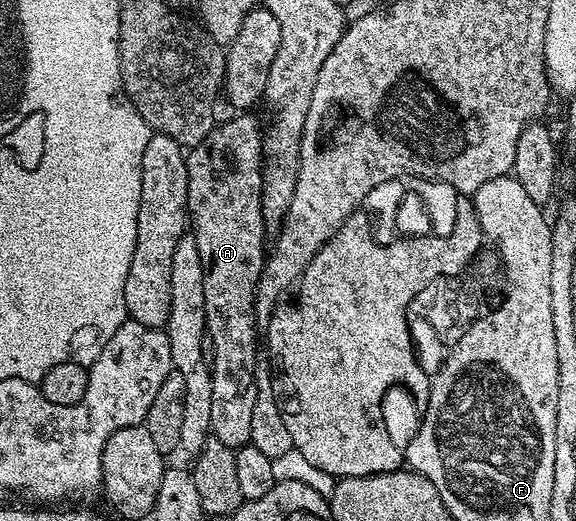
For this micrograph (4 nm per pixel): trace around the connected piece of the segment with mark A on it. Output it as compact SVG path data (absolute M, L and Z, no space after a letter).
M237 112L225 123L214 125L213 131L198 146L188 151L187 200L191 235L205 257L203 289L206 301L206 331L208 341L213 341L211 352L211 434L223 444L240 448L249 445L251 412L255 408L255 364L257 351L257 285L265 266L265 221L261 211L261 132L262 127L249 112Z

